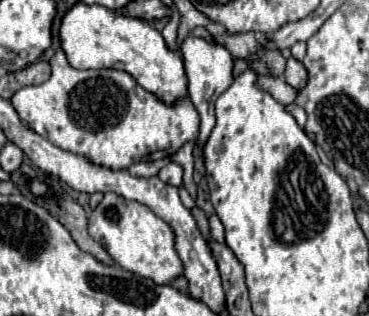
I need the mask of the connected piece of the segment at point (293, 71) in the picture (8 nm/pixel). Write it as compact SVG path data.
M288 58L288 64L286 64L286 72L284 72L284 80L296 88L296 90L302 90L308 82L308 76L306 76L306 70L302 66L302 62L294 60L294 58Z

